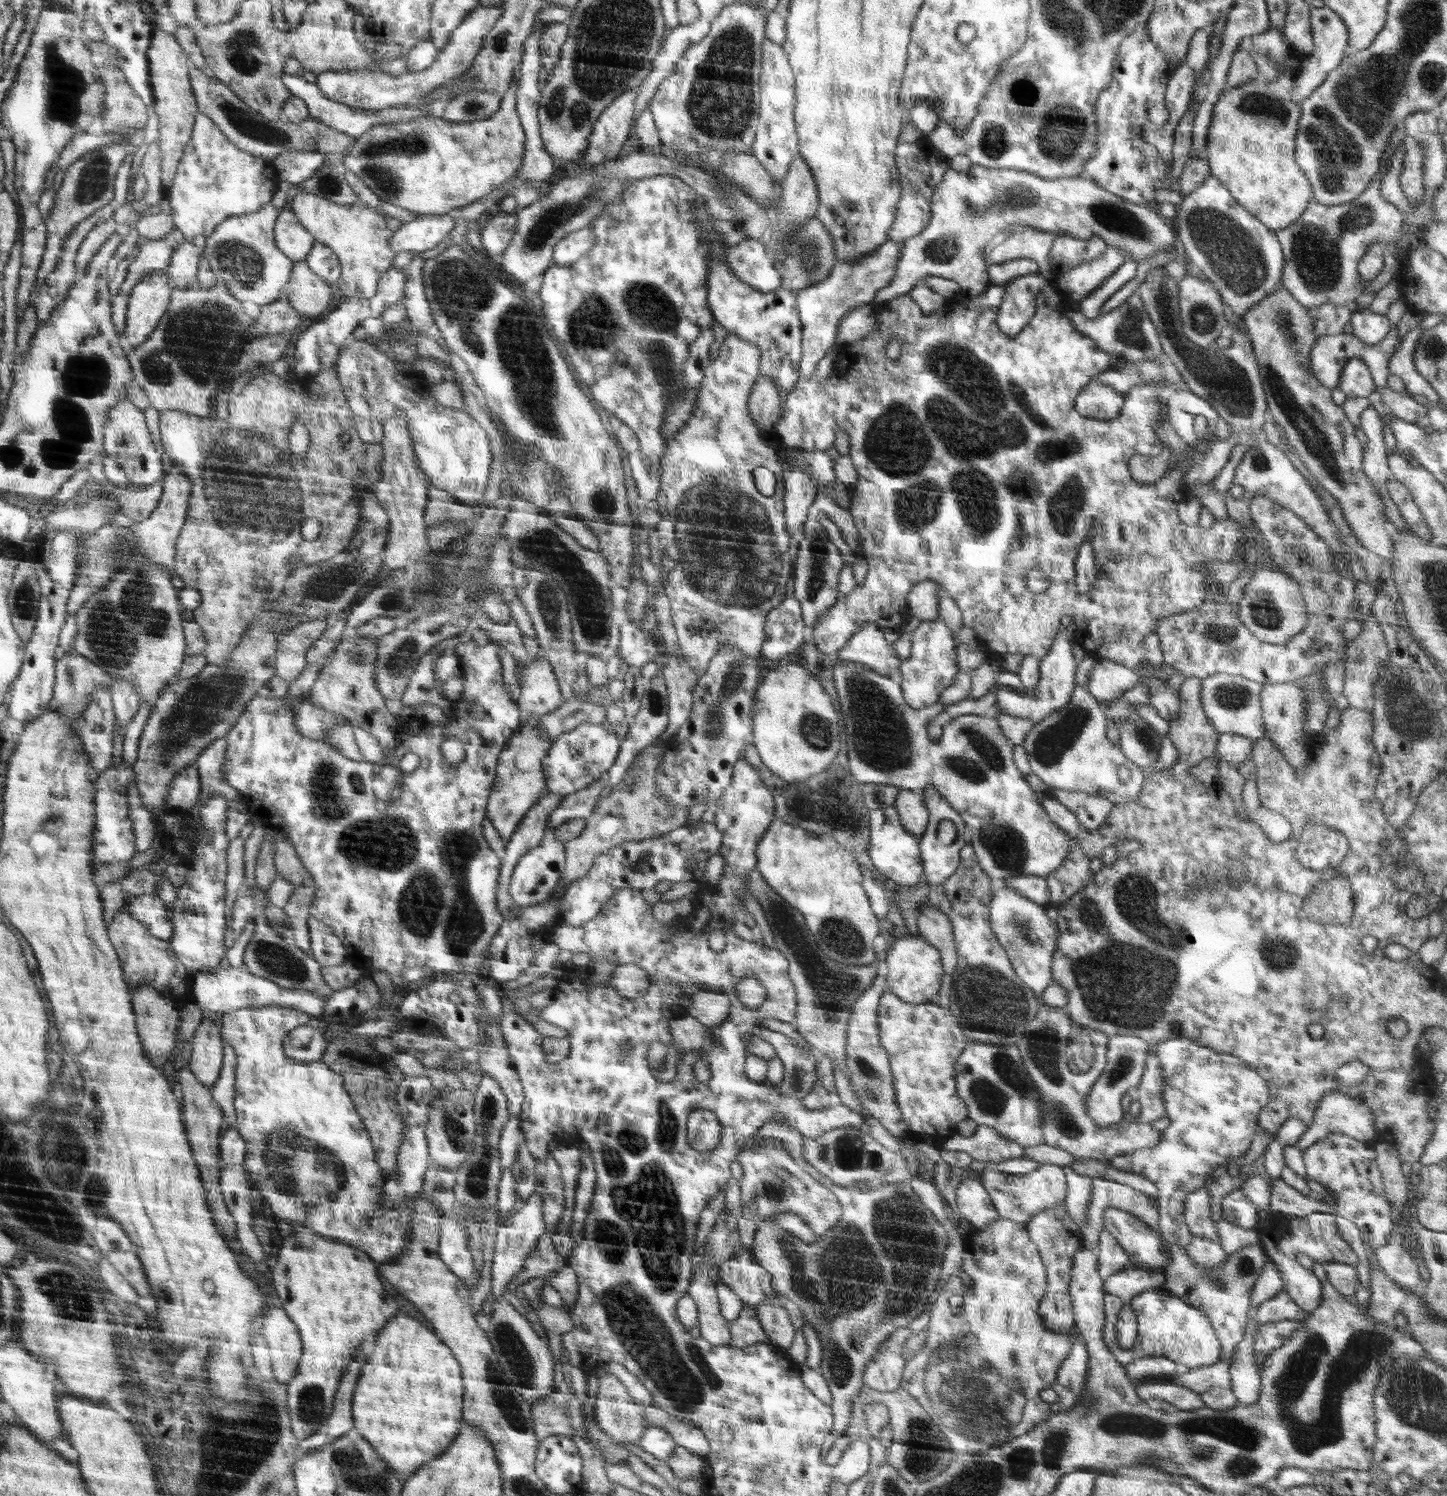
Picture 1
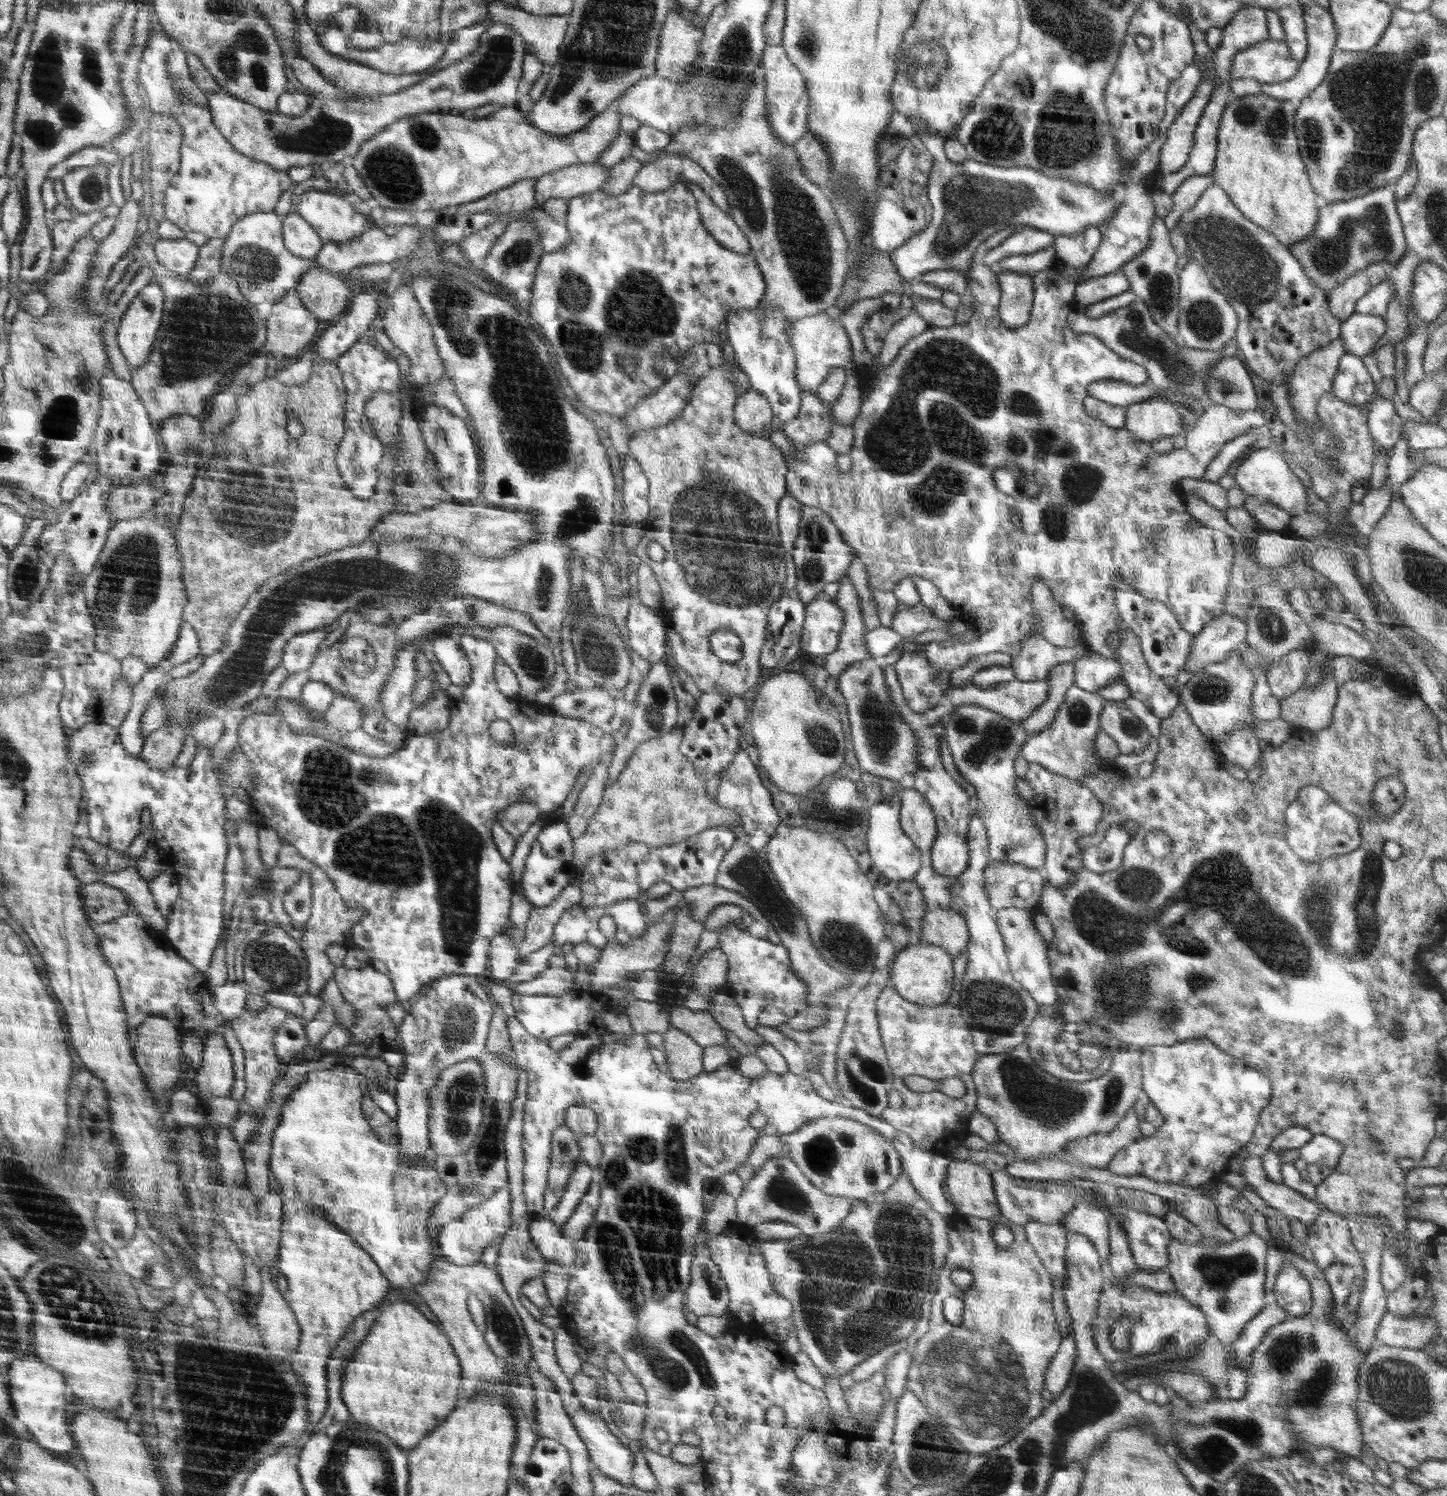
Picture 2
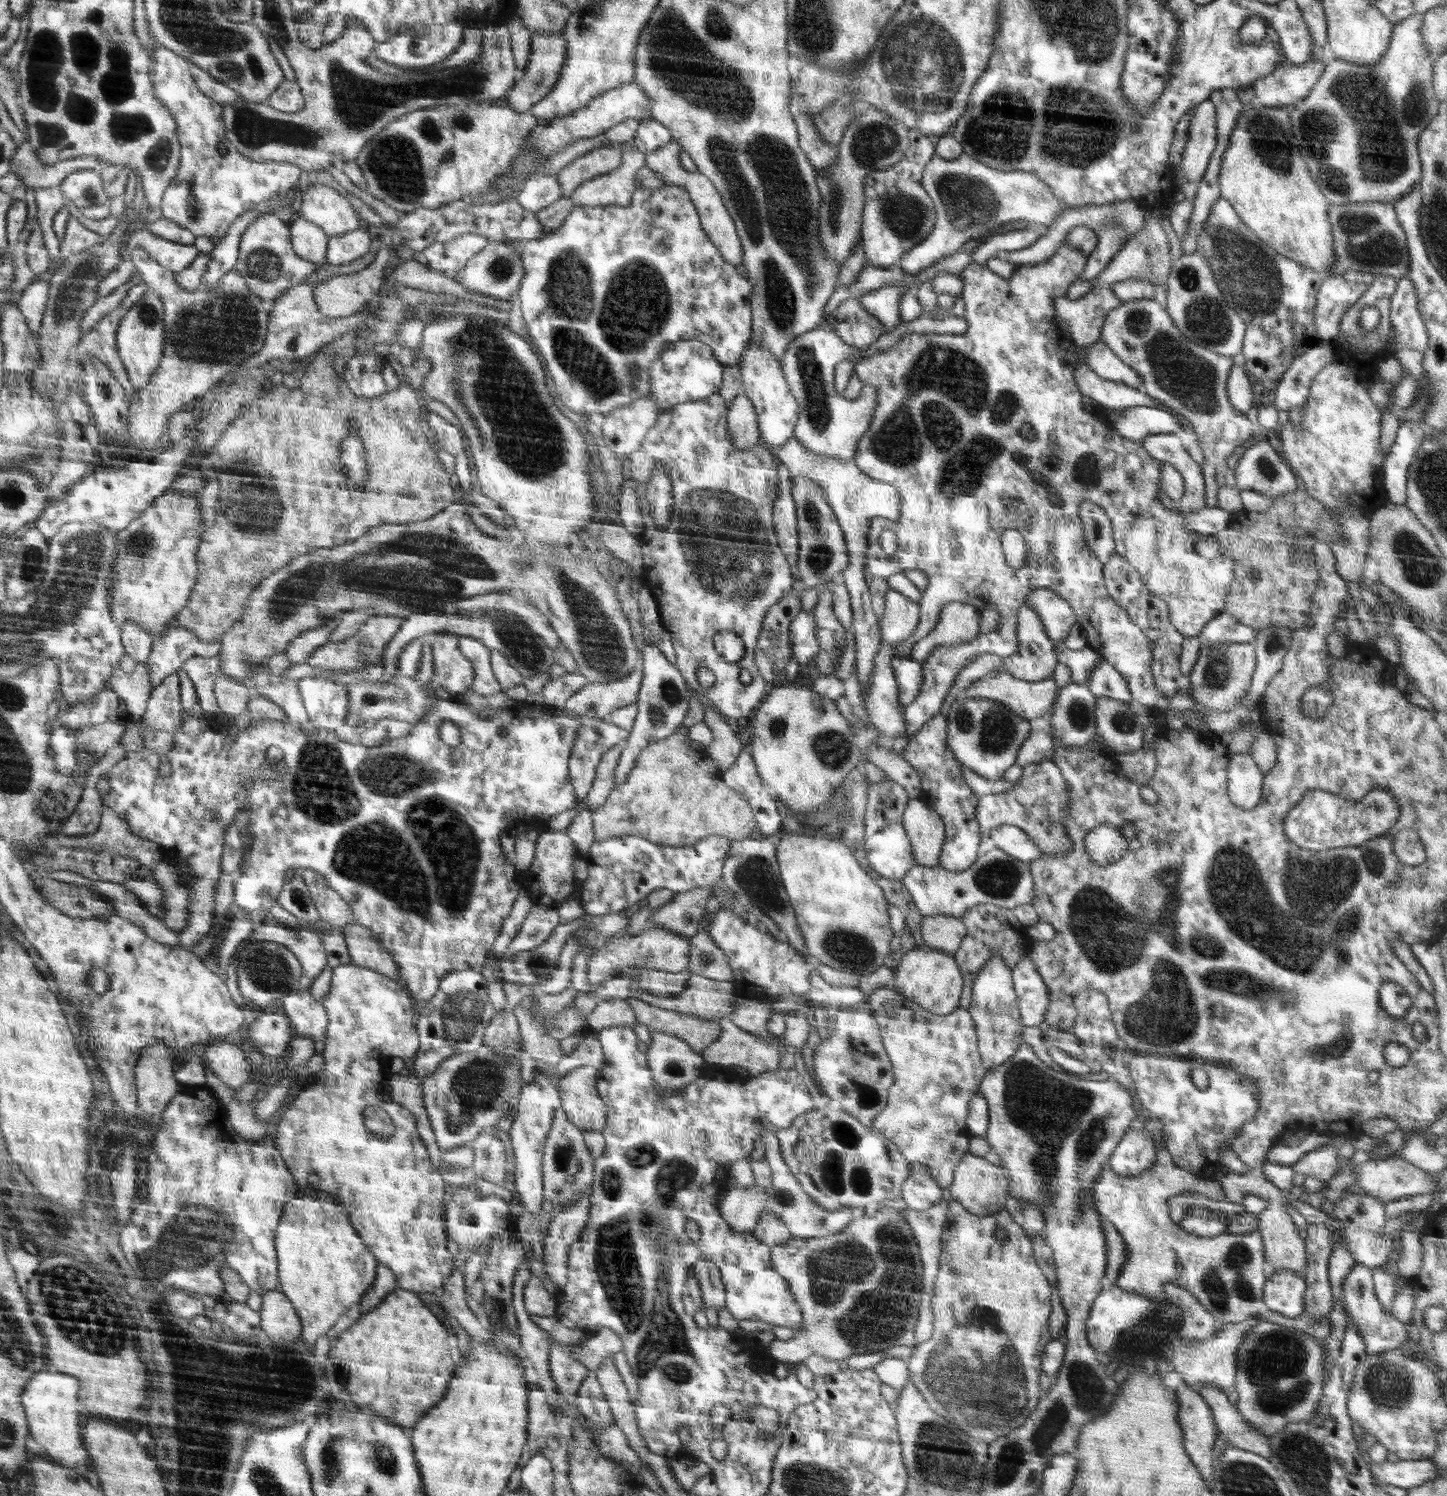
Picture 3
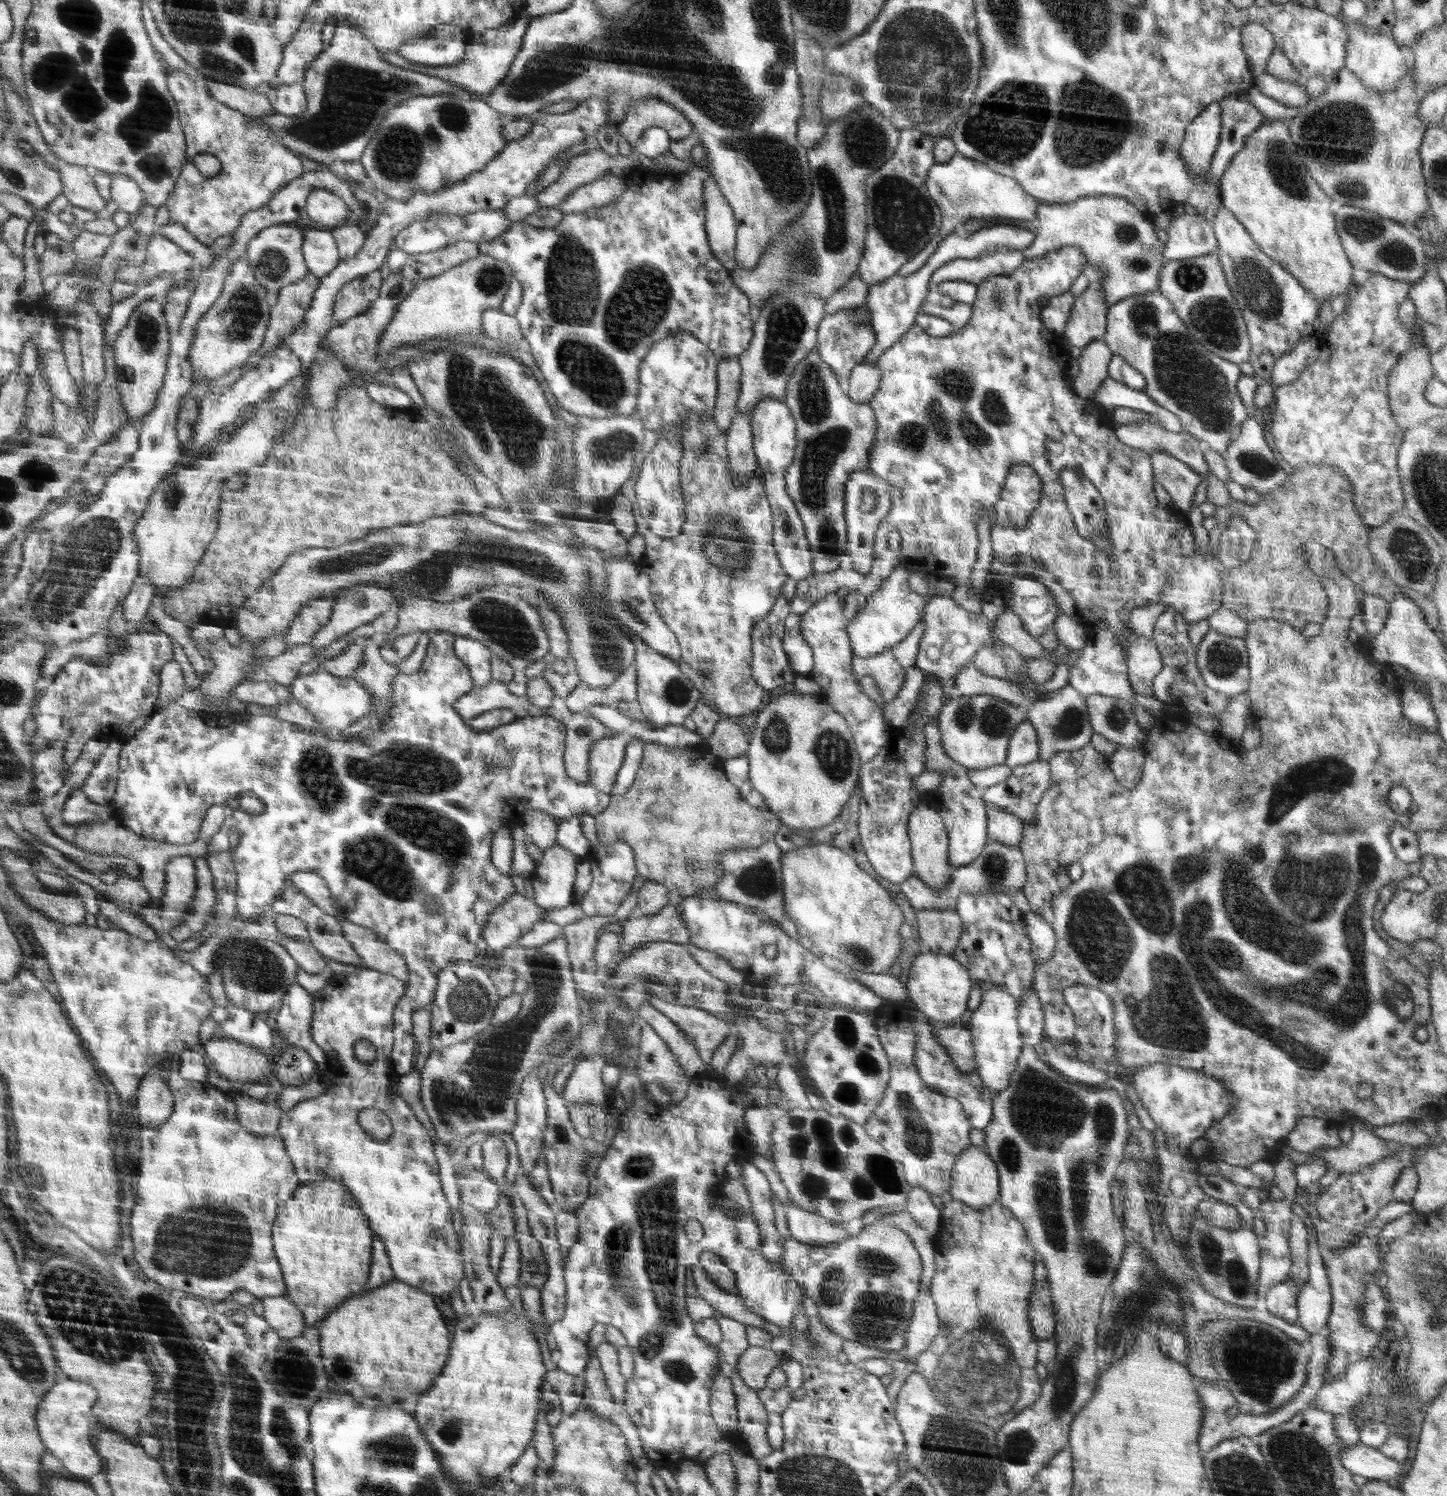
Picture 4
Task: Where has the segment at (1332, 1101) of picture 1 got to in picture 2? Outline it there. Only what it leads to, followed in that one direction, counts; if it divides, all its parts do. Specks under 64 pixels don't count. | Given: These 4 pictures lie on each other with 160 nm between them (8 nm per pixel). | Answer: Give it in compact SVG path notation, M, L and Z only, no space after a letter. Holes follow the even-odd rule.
M1313 1135L1313 1137L1299 1148L1299 1156L1306 1164L1320 1164L1328 1170L1339 1165L1339 1158L1343 1153L1343 1144L1328 1135Z

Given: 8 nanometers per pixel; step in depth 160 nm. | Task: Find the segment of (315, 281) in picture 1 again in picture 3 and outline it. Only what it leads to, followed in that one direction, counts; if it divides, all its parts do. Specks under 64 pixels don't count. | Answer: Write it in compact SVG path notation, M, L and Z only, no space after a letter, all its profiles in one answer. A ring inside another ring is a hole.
M383 246L377 252L375 261L370 263L363 270L354 274L334 275L333 277L321 280L313 288L314 300L317 309L328 318L344 318L352 316L354 312L361 312L364 304L374 296L374 282L376 282L376 294L384 276L384 266L388 264L390 250L393 247Z

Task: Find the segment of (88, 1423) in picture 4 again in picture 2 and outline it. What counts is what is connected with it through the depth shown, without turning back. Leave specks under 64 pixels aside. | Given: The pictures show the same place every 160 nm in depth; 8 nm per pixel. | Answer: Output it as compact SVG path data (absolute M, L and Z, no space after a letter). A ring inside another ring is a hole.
M26 1356L24 1360L16 1360L12 1364L12 1402L16 1402L16 1416L24 1422L24 1426L30 1430L30 1434L40 1442L40 1446L53 1453L68 1452L74 1448L74 1440L68 1434L68 1422L66 1422L66 1398L64 1398L64 1374L42 1364L34 1356Z

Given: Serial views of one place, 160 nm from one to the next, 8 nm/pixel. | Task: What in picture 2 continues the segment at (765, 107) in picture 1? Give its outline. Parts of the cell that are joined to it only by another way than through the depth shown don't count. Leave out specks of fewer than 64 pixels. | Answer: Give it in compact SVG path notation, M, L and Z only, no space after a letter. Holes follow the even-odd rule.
M781 45L766 46L763 52L764 83L766 83L766 107L768 107L768 125L772 127L774 135L788 147L794 147L808 132L808 93L806 81L798 68L789 63L786 51Z

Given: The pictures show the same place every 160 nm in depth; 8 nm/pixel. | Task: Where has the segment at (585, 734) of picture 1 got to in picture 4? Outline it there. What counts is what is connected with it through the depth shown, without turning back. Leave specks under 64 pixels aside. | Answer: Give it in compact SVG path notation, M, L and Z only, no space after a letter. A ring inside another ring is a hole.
M131 632L126 637L122 637L122 641L118 640L120 645L115 641L115 638L109 633L109 656L92 662L83 657L76 657L72 662L69 662L64 670L61 670L52 679L52 685L48 689L44 689L42 697L36 702L35 715L32 719L36 721L36 736L42 738L42 742L48 745L54 742L66 741L67 752L64 753L63 759L65 765L72 766L75 760L80 756L84 745L92 740L99 732L112 731L115 739L124 739L124 735L120 732L121 724L130 722L139 716L147 717L144 728L136 731L136 734L125 740L119 756L119 771L116 777L116 790L114 798L110 803L106 804L105 809L113 814L120 825L132 829L135 834L138 834L146 839L158 839L166 843L175 845L190 845L200 834L202 820L204 814L210 806L214 804L223 806L225 821L223 822L220 832L216 832L209 840L207 850L209 854L224 852L230 849L233 852L233 863L235 864L235 871L237 872L237 887L236 887L236 906L238 908L238 922L246 923L259 918L262 913L272 913L272 905L275 900L283 893L288 883L288 876L298 871L312 871L319 874L331 890L331 893L337 899L340 912L346 917L346 920L354 924L369 928L373 930L378 938L389 944L390 948L397 950L403 957L408 969L408 984L404 996L398 1001L393 1012L393 1050L391 1060L393 1061L395 1071L401 1076L410 1073L412 1067L412 1060L414 1060L414 1043L412 1013L420 1007L426 1006L435 1000L435 993L437 992L439 973L447 968L450 962L460 962L460 960L474 960L476 956L486 956L486 941L483 937L483 930L490 918L490 915L498 910L510 898L516 890L520 890L520 886L516 886L516 878L511 878L510 874L505 875L498 872L498 869L491 861L491 844L495 833L500 828L521 828L523 824L523 809L542 810L554 816L557 820L558 834L556 836L557 843L562 845L566 850L572 852L583 859L587 853L593 848L591 842L584 837L584 830L582 820L584 815L596 816L607 808L609 796L600 792L595 786L589 782L582 784L572 780L565 771L565 764L563 763L563 754L565 751L565 734L566 727L555 718L539 712L534 717L516 718L512 723L499 725L489 731L474 730L469 723L465 722L463 718L456 712L453 707L454 702L472 690L474 687L484 687L490 683L491 679L491 658L493 652L484 646L481 642L466 638L456 637L449 632L433 632L430 644L426 648L426 656L423 660L421 670L414 674L402 674L394 677L392 681L392 697L391 698L391 712L387 718L382 718L373 721L373 725L369 730L360 733L359 741L346 741L338 734L350 724L354 724L359 718L369 716L371 711L372 695L368 693L368 689L364 685L360 685L353 676L334 676L323 668L311 672L310 674L298 675L289 687L290 693L302 706L305 706L319 722L321 728L319 730L312 730L302 728L291 722L286 722L279 719L277 716L270 715L256 715L249 718L242 718L236 712L229 712L228 710L221 710L218 713L212 711L197 712L184 706L170 703L164 708L155 711L155 702L157 701L160 692L160 673L162 667L173 660L174 648L172 647L171 635L162 632ZM244 794L254 794L262 804L264 804L264 811L258 815L250 815L240 810L237 805L237 799L242 798ZM234 827L240 833L240 842L233 849L230 847L228 841L229 828ZM430 898L438 898L439 904L444 908L442 912L431 913L427 907L426 901Z

